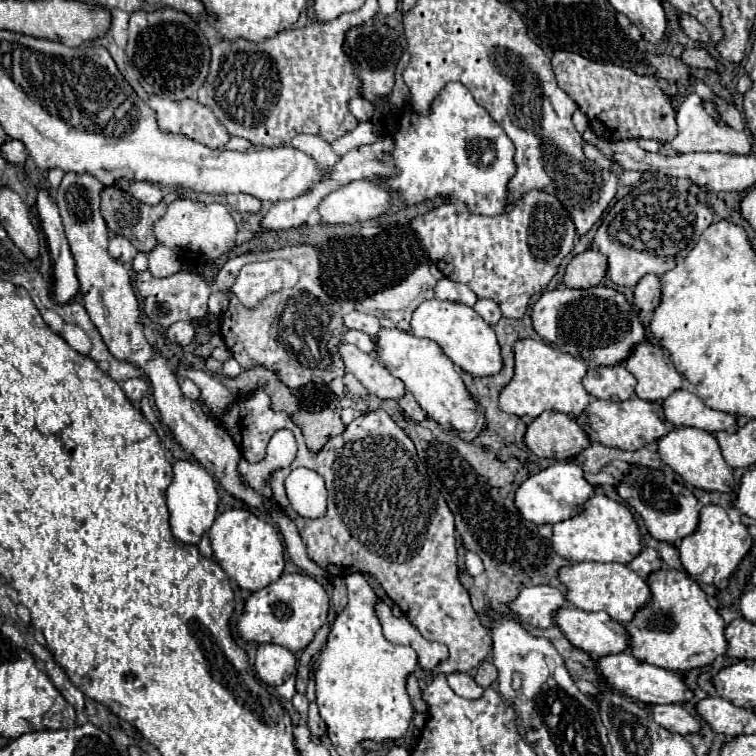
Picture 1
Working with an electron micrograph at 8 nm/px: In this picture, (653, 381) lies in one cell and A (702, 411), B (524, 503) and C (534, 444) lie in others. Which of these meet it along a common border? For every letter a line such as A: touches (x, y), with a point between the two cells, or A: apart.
A: touches (672, 392)
B: apart
C: apart

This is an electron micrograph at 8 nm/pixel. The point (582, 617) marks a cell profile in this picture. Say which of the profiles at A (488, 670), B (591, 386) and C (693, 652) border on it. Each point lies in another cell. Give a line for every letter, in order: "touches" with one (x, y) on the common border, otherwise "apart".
A: apart
B: apart
C: touches (627, 636)

